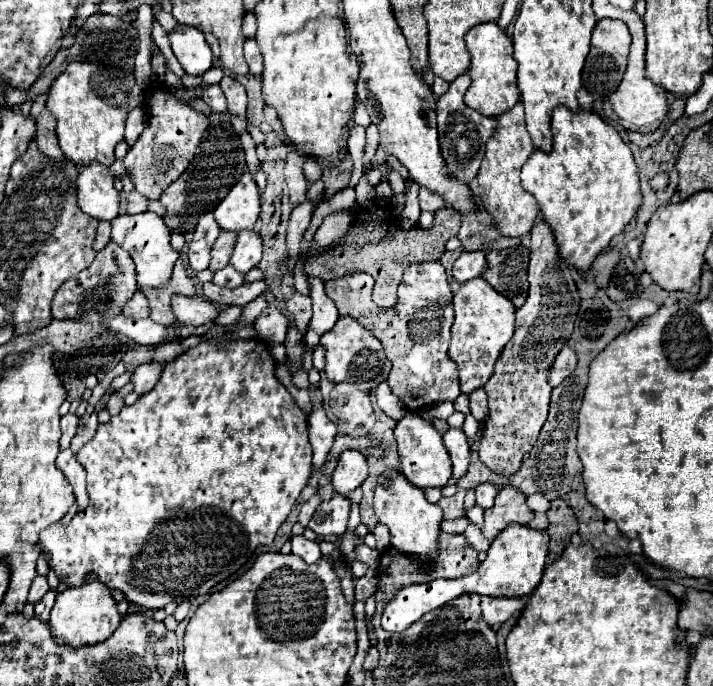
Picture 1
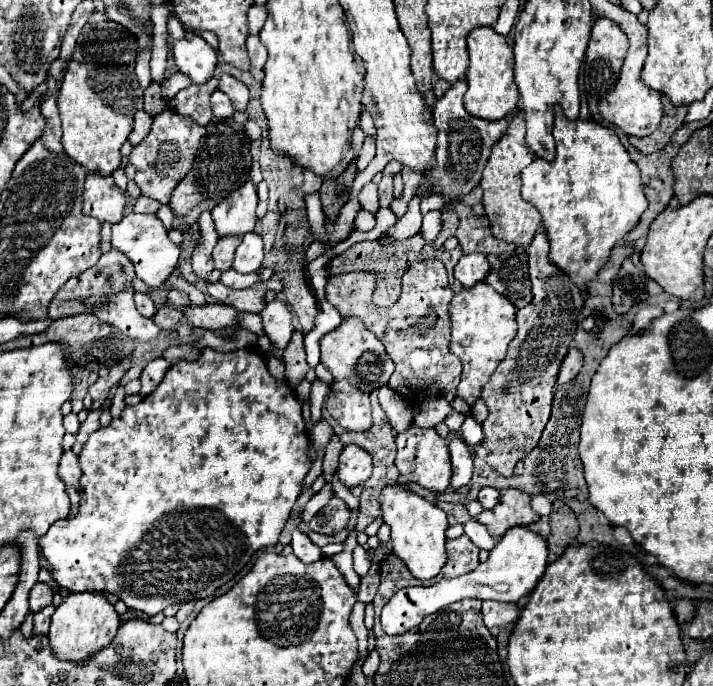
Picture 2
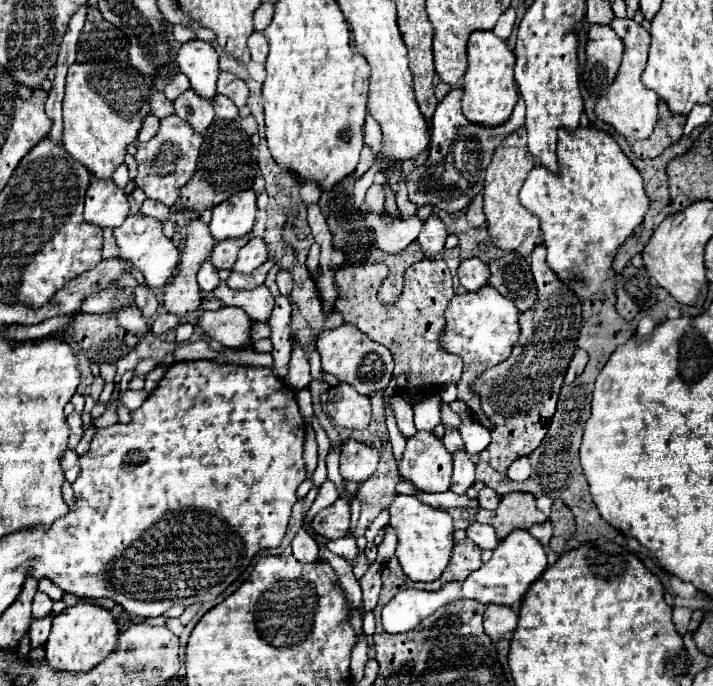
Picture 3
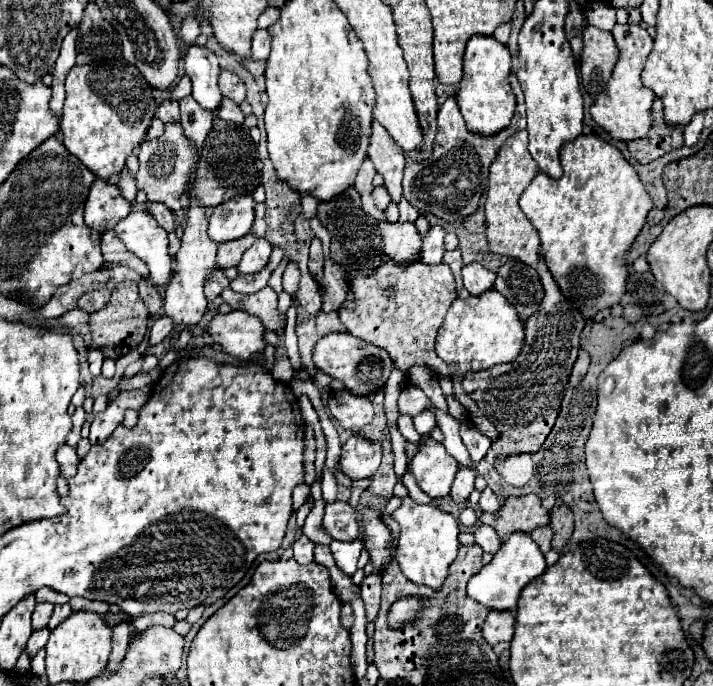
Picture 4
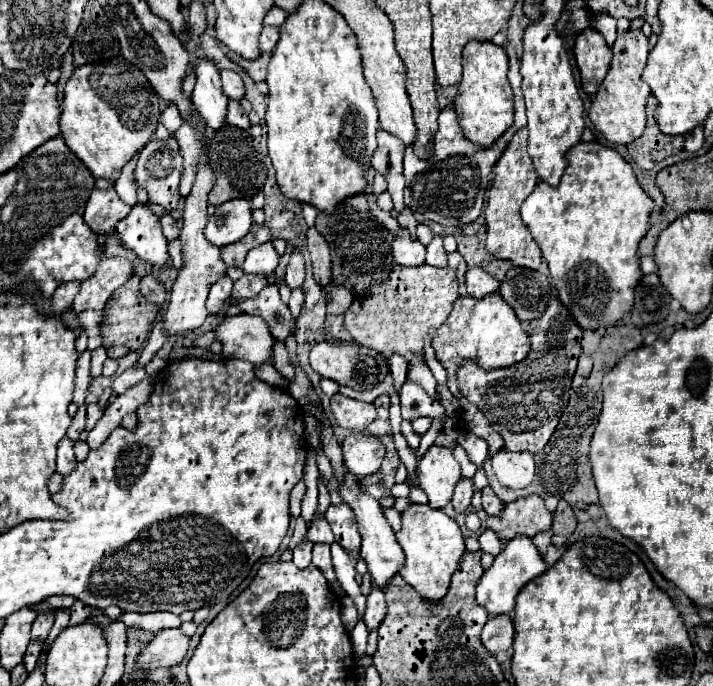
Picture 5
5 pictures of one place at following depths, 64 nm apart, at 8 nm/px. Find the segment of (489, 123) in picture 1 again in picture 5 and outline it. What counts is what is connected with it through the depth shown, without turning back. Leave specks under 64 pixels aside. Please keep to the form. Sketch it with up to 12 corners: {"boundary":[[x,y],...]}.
{"boundary":[[508,46],[514,124],[476,148],[454,106],[434,156],[404,152],[404,202],[444,226],[480,216],[494,162],[526,126],[520,62]]}

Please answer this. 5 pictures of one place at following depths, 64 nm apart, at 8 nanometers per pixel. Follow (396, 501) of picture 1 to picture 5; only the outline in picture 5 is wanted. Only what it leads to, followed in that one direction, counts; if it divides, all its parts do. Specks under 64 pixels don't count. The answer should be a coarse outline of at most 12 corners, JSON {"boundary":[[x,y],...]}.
{"boundary":[[410,504],[402,578],[438,602],[464,554],[454,518]]}

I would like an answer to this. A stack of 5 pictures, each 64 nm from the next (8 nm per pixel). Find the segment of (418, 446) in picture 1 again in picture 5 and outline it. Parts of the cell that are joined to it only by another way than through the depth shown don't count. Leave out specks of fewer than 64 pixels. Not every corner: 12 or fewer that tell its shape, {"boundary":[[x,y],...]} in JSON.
{"boundary":[[430,446],[418,484],[432,508],[444,508],[460,480],[450,448]]}

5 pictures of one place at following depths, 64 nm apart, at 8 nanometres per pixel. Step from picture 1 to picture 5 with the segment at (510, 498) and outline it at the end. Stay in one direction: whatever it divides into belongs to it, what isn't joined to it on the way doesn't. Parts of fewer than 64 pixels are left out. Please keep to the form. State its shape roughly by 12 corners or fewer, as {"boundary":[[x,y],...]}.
{"boundary":[[536,494],[504,504],[486,526],[502,542],[548,530],[552,514]]}

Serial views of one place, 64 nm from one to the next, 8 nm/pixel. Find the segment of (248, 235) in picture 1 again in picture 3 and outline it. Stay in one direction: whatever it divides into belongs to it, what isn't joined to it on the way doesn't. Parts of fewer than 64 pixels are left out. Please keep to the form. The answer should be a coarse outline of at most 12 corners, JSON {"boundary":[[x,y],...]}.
{"boundary":[[250,236],[240,248],[234,272],[252,272],[266,262],[262,238]]}

